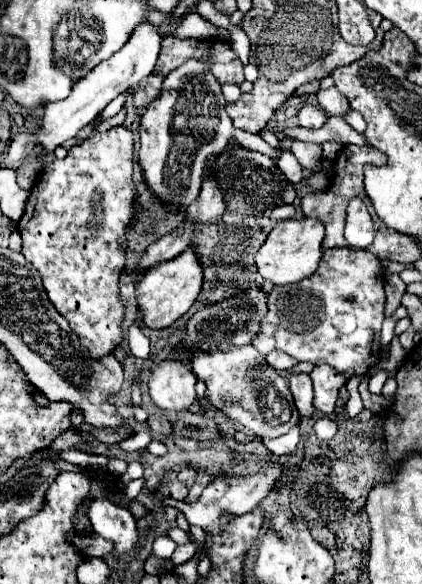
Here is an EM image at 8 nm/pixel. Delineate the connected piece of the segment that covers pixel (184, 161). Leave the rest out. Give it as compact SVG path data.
M188 60L166 76L160 98L142 110L140 168L144 184L162 204L176 210L188 208L200 194L206 160L214 152L224 150L230 140L236 140L244 148L268 154L273 159L279 155L278 150L270 148L260 136L232 128L232 120L224 106L226 102L222 98L220 84L212 72L202 62Z

